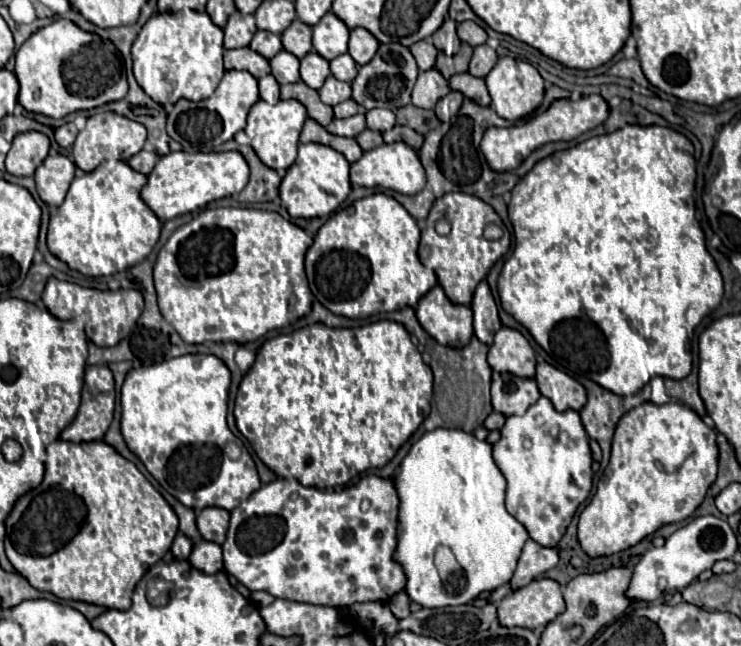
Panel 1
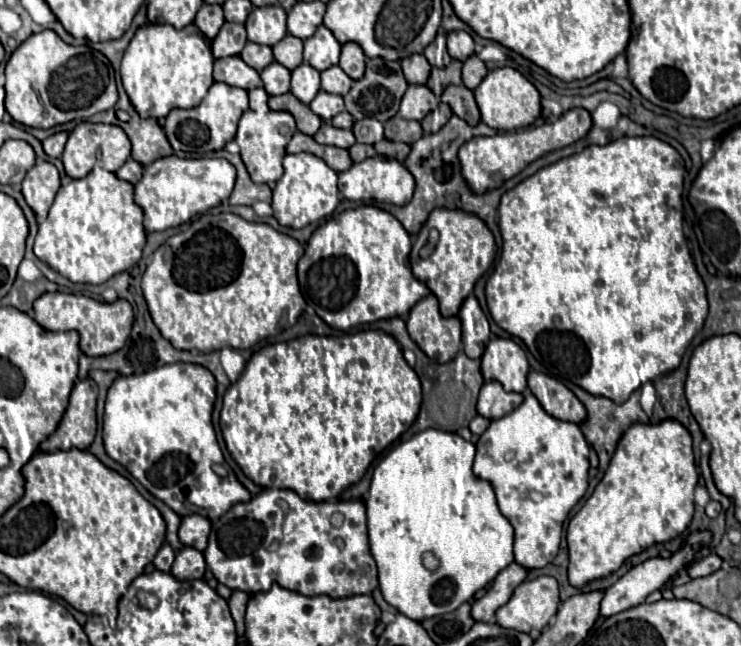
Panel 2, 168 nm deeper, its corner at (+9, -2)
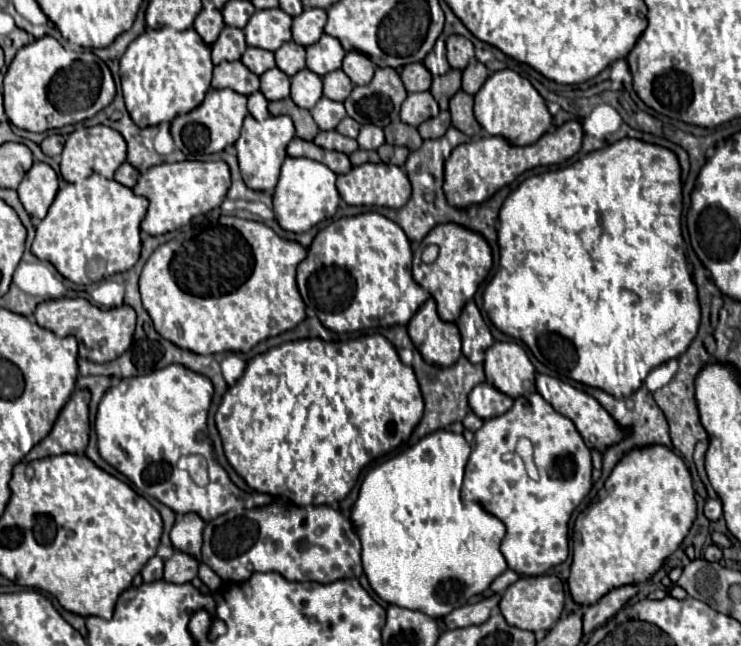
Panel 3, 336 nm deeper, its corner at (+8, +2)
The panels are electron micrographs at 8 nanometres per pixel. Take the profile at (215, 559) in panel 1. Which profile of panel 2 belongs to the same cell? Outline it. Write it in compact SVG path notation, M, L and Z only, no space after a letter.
M182 547L176 553L170 575L174 575L178 581L192 581L192 579L202 579L204 571L206 571L204 555L194 547Z

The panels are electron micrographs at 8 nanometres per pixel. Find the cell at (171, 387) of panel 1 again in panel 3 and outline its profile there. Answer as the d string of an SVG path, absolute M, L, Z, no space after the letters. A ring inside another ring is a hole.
M167 365L149 375L121 379L119 385L107 389L99 403L95 431L101 457L119 469L139 493L155 497L175 513L197 513L203 521L211 521L227 509L249 509L271 503L269 495L245 493L215 461L213 443L207 433L207 411L213 397L209 377L195 373L183 365ZM181 455L203 455L209 461L209 485L199 487L191 477L173 477Z

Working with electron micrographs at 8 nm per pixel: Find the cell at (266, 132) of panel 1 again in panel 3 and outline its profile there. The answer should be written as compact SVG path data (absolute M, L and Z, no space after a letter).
M251 115L245 117L241 137L235 143L235 149L237 149L243 181L249 189L257 189L257 191L265 191L265 193L271 193L275 189L283 159L287 155L285 153L287 143L293 137L295 137L295 127L293 127L291 117L287 117L287 115L277 115L277 117L271 115L265 121L255 121L255 117L251 117Z

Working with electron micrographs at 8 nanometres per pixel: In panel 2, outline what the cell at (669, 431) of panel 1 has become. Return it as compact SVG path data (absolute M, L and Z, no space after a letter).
M660 421L658 425L634 423L624 433L618 449L610 461L604 479L598 483L592 497L582 505L582 509L570 519L566 541L568 541L568 581L572 587L582 589L586 583L608 577L618 571L622 563L648 549L654 543L664 543L676 539L684 533L694 517L694 489L698 483L698 471L694 465L692 437L678 425L678 421Z

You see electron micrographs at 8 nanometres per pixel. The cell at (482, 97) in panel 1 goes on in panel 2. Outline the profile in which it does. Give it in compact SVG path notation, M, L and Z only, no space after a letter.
M450 85L444 93L442 93L442 101L446 105L450 105L452 113L462 117L468 125L478 125L480 121L480 111L476 107L474 101L474 93L470 89L466 89L464 85Z

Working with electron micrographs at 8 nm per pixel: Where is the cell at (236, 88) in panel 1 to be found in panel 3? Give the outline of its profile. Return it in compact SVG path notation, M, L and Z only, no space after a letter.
M209 89L205 101L199 107L195 107L185 115L177 115L171 121L171 135L173 135L175 147L181 149L191 159L223 151L227 145L233 145L239 139L239 131L245 115L247 115L245 95L233 89Z

